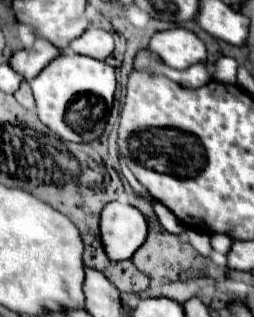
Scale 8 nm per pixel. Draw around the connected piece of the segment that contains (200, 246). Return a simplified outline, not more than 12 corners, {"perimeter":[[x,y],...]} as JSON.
{"perimeter":[[187,229],[187,241],[205,257],[211,253],[209,235]]}

